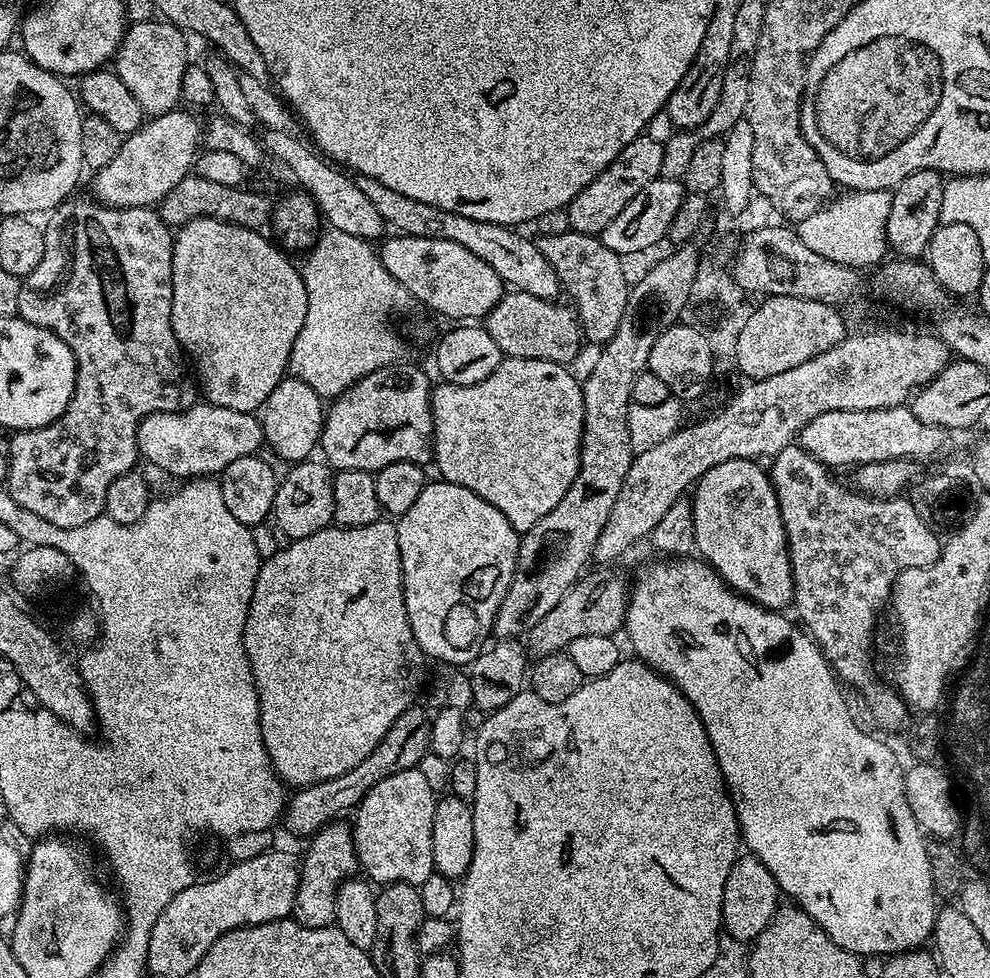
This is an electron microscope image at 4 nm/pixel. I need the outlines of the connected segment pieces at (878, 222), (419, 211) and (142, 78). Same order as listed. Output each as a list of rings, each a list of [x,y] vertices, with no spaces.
[[[848,190],[840,195],[844,196],[837,195],[829,199],[823,208],[810,214],[810,218],[799,221],[798,231],[802,242],[806,242],[814,254],[822,254],[822,258],[828,258],[830,262],[845,264],[857,270],[864,270],[867,264],[879,265],[880,255],[886,252],[885,245],[888,242],[886,226],[890,218],[892,192]]]
[[[369,176],[355,177],[358,190],[370,198],[378,214],[382,214],[385,225],[393,233],[414,238],[442,238],[442,242],[458,242],[470,250],[470,254],[478,254],[500,275],[505,285],[515,291],[534,294],[534,298],[555,301],[561,295],[562,287],[553,266],[538,250],[535,239],[527,240],[519,236],[515,227],[507,224],[491,224],[474,218],[466,218],[462,214],[454,214],[454,210],[442,210],[442,206],[430,206],[430,202],[418,202],[418,198],[410,198],[406,194],[398,194],[398,190],[390,190],[390,186],[382,186]]]
[[[160,18],[127,25],[120,49],[114,57],[114,71],[122,82],[126,82],[130,94],[138,98],[149,117],[173,111],[181,103],[184,75],[190,63],[184,38],[185,33],[181,29]]]

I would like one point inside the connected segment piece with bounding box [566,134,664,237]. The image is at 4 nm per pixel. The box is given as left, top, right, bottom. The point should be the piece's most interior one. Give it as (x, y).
(595, 206)

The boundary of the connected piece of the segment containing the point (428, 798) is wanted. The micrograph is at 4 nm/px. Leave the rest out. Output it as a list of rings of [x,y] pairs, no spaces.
[[[419,768],[390,774],[365,794],[354,810],[356,824],[351,825],[351,830],[359,867],[369,881],[372,879],[376,886],[398,882],[418,886],[430,878],[434,871],[432,831],[437,799],[438,793],[430,790],[426,774]]]

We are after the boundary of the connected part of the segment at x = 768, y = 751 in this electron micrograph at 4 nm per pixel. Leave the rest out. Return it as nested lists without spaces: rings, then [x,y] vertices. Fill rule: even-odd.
[[[656,558],[653,564],[648,564],[645,568],[640,568],[636,572],[636,585],[631,585],[628,593],[628,609],[624,615],[624,627],[622,629],[623,635],[628,635],[628,644],[632,647],[631,655],[637,660],[641,660],[644,664],[649,664],[655,672],[660,673],[661,676],[665,676],[668,681],[675,686],[675,688],[688,699],[693,706],[696,707],[696,713],[698,718],[702,722],[702,726],[706,730],[706,734],[710,738],[710,746],[712,747],[712,753],[716,755],[716,764],[722,770],[722,778],[724,784],[728,788],[728,793],[732,799],[732,805],[736,811],[736,817],[738,818],[738,826],[740,827],[740,839],[743,847],[747,849],[751,855],[758,857],[762,862],[762,866],[766,866],[766,870],[770,870],[770,874],[774,878],[774,882],[778,882],[781,893],[785,897],[788,896],[793,905],[797,908],[801,908],[806,914],[810,914],[810,918],[814,918],[814,922],[818,922],[818,926],[822,926],[822,930],[826,930],[826,934],[830,934],[830,938],[834,938],[834,942],[838,942],[838,946],[842,946],[848,952],[852,952],[855,956],[880,956],[887,958],[898,952],[911,952],[919,949],[921,946],[929,943],[932,927],[936,921],[936,914],[938,911],[938,897],[936,895],[936,888],[932,885],[932,879],[930,878],[930,862],[928,861],[928,855],[926,854],[926,836],[925,833],[920,831],[920,825],[916,823],[914,814],[910,810],[908,805],[908,799],[906,798],[906,790],[904,789],[904,774],[905,769],[900,768],[900,760],[879,740],[879,735],[871,736],[858,721],[852,717],[852,712],[848,709],[848,700],[844,697],[845,689],[842,687],[841,681],[838,679],[835,672],[832,671],[831,666],[828,664],[828,659],[824,657],[824,653],[820,651],[820,647],[816,645],[816,641],[808,635],[807,631],[799,623],[790,621],[784,617],[785,613],[780,610],[773,610],[770,608],[764,608],[761,604],[754,603],[753,600],[748,599],[747,596],[741,596],[736,589],[732,588],[724,581],[724,579],[713,570],[711,564],[705,562],[703,559],[695,558]]]

